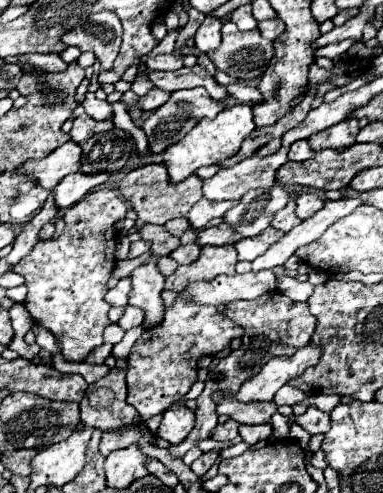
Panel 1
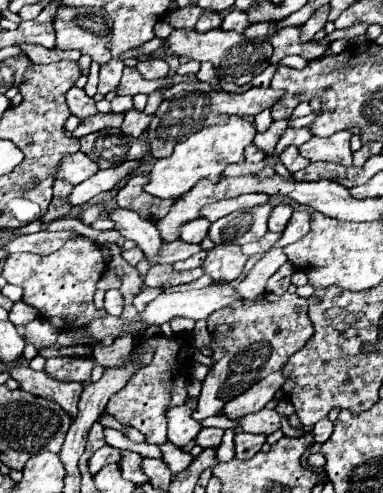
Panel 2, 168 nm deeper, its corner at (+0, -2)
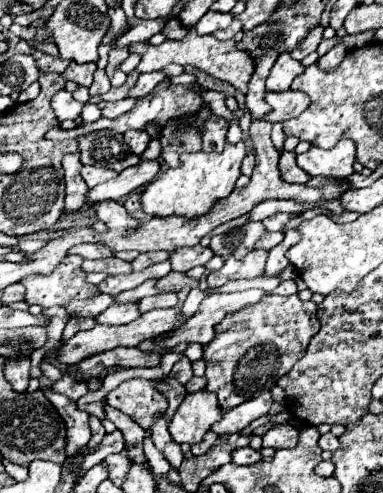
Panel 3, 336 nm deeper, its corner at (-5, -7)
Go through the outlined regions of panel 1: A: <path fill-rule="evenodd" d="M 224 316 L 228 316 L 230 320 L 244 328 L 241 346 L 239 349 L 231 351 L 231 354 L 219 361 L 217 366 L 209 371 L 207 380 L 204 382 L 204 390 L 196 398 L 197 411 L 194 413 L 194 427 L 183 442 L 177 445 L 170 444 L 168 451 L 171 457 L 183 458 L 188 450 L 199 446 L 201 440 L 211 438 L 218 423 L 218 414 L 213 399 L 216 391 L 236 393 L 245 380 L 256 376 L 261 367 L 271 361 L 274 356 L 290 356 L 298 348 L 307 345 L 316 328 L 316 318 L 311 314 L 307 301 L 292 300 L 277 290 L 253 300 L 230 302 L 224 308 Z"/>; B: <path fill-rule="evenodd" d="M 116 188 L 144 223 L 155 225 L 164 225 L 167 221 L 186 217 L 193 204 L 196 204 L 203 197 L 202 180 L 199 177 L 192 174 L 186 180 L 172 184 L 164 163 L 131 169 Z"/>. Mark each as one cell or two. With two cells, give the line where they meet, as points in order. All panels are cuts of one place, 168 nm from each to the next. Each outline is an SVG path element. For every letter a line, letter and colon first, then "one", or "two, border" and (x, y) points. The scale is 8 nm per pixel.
A: one
B: one

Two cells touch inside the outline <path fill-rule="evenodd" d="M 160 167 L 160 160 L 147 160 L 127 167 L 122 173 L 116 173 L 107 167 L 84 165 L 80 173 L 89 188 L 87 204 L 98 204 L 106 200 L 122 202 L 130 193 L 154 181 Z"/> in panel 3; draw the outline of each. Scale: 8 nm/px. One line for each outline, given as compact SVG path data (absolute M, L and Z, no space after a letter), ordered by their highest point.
M147 160L127 167L117 177L88 189L87 204L98 204L106 200L122 202L130 193L154 181L159 175L161 161Z
M89 165L81 167L80 173L82 180L86 182L88 188L96 187L96 185L110 181L110 179L117 177L119 174L113 169L107 169L107 167L94 167Z

